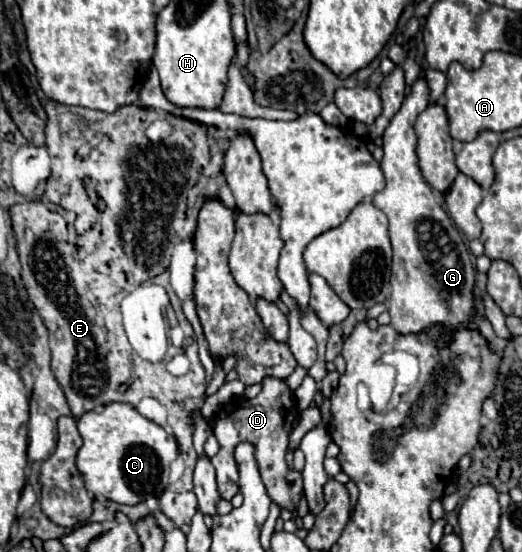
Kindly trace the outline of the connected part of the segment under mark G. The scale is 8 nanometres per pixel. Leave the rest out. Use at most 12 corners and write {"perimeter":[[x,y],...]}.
{"perimeter":[[424,72],[384,132],[400,334],[476,328],[476,268],[416,160]]}

